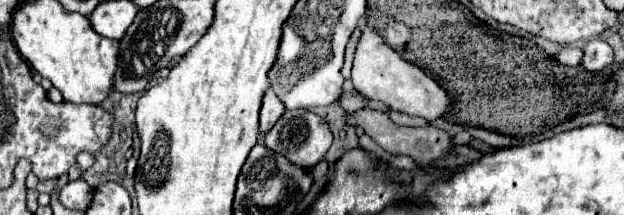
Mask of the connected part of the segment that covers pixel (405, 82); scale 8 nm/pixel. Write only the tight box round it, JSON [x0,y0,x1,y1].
[351,24,451,122]

